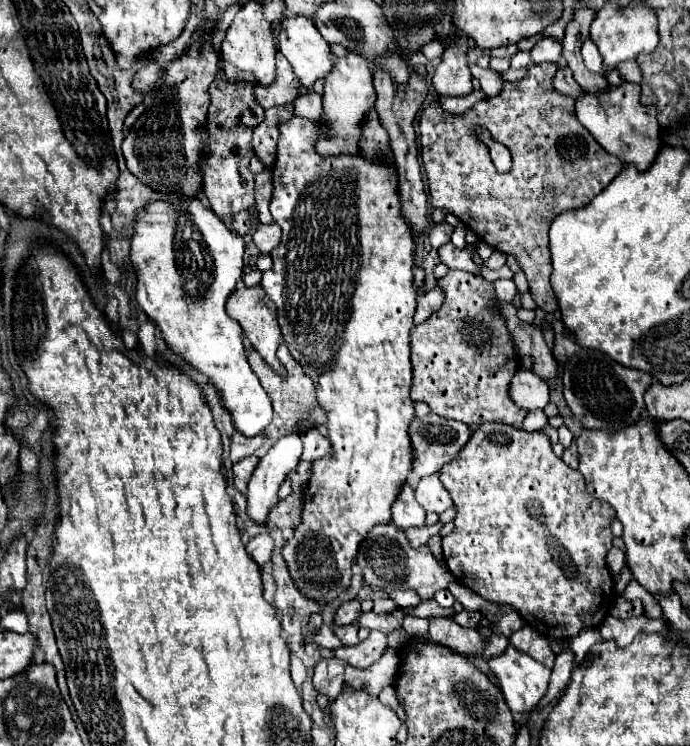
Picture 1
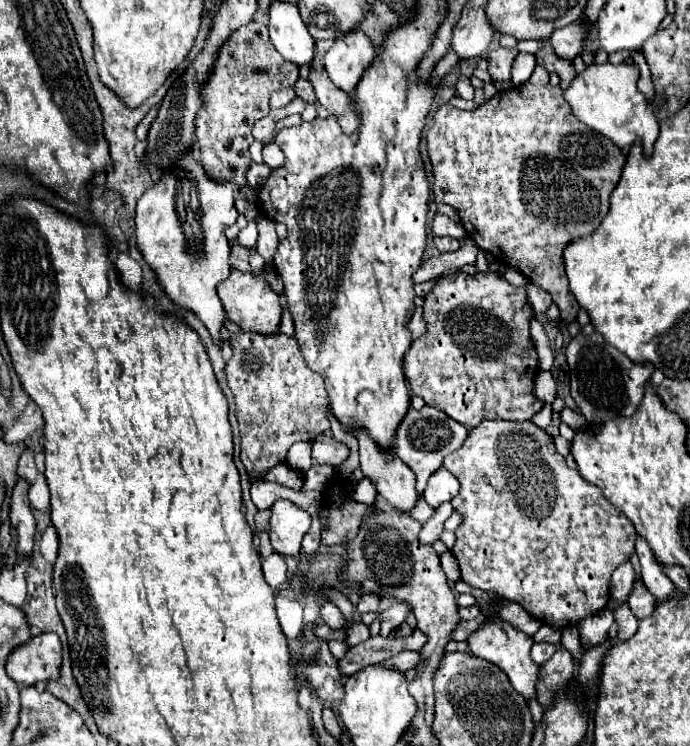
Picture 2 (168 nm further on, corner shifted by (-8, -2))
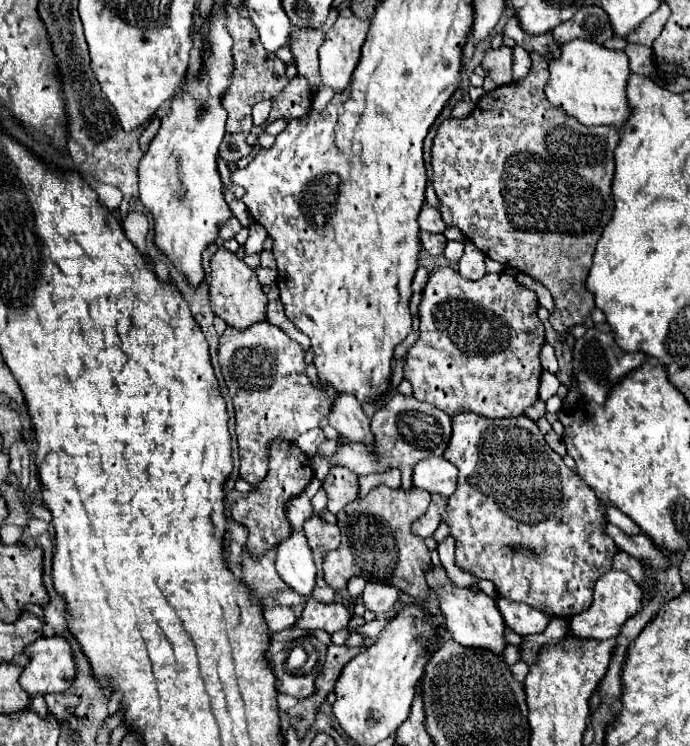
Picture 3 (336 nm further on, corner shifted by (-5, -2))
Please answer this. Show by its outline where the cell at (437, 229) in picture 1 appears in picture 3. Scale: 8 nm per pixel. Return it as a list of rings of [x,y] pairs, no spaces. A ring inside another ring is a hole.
[[[423,204],[419,212],[419,228],[427,232],[445,232],[445,222],[441,218],[441,212],[429,204]]]

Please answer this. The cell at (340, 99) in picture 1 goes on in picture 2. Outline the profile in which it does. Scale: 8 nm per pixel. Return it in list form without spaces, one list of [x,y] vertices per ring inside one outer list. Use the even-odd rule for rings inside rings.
[[[356,30],[334,42],[334,46],[326,52],[324,64],[330,80],[346,94],[354,94],[374,56],[376,50],[368,36],[364,36],[362,30]]]

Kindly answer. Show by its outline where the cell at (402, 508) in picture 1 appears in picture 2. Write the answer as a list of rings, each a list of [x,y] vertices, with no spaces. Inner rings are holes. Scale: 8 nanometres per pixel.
[[[358,432],[356,438],[358,438],[358,444],[360,444],[360,468],[362,468],[364,476],[368,476],[374,482],[378,494],[394,510],[408,514],[420,500],[420,492],[416,490],[416,476],[414,476],[414,472],[396,454],[380,452],[380,448],[374,444],[374,440],[366,432]]]

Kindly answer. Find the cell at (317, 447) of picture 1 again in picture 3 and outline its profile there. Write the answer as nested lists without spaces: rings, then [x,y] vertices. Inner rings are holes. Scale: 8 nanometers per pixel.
[[[395,392],[385,402],[385,406],[381,406],[371,418],[371,432],[375,436],[373,448],[369,448],[367,444],[355,444],[355,442],[341,446],[337,448],[331,464],[341,464],[359,476],[365,476],[371,472],[385,472],[397,466],[403,474],[401,486],[411,488],[413,464],[417,464],[417,460],[423,460],[425,456],[441,456],[445,452],[451,436],[451,418],[433,404],[419,402],[415,396],[403,396]],[[399,416],[401,416],[401,426],[399,426]]]

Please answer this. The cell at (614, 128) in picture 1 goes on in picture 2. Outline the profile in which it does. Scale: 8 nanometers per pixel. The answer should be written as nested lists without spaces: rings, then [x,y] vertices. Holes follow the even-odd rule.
[[[590,64],[572,80],[570,88],[564,92],[564,98],[572,106],[572,112],[580,122],[610,138],[620,150],[628,152],[630,146],[640,142],[644,148],[644,156],[650,158],[656,136],[660,132],[660,124],[656,120],[656,114],[652,114],[646,96],[638,90],[636,82],[638,68],[634,64]]]

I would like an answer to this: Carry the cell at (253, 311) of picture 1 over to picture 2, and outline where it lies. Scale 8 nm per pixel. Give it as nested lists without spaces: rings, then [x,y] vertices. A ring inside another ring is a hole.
[[[232,270],[232,276],[220,282],[218,296],[224,304],[224,310],[228,312],[228,320],[238,324],[244,332],[256,332],[256,334],[278,334],[280,332],[280,318],[282,318],[280,296],[270,288],[270,284],[264,278],[258,278],[250,272]]]

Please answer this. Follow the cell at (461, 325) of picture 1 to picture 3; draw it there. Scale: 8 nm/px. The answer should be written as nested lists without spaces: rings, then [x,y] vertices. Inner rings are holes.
[[[453,266],[437,268],[421,294],[419,304],[419,338],[407,352],[405,378],[413,384],[413,396],[421,402],[429,402],[449,416],[461,410],[471,410],[487,418],[509,418],[521,416],[539,394],[541,362],[539,352],[545,344],[545,328],[537,318],[537,296],[533,290],[517,284],[515,276],[485,274],[473,282],[463,278]]]

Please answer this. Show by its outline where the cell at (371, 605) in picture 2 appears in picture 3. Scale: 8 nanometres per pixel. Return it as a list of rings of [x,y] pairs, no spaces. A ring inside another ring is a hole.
[[[369,582],[363,590],[363,600],[365,608],[373,610],[375,614],[383,614],[391,610],[391,606],[397,602],[399,590],[391,584],[379,584],[379,582]]]

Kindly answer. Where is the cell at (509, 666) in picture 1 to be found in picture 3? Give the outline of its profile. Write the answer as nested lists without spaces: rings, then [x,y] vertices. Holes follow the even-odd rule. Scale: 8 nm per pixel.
[[[423,564],[423,568],[425,568],[425,580],[427,580],[429,588],[439,598],[439,608],[441,608],[441,614],[445,616],[445,628],[449,630],[451,638],[459,644],[465,644],[465,646],[489,648],[491,652],[501,654],[501,650],[507,646],[507,642],[503,640],[505,622],[503,622],[501,612],[497,610],[495,598],[487,596],[483,590],[455,586],[447,578],[447,572],[441,564]]]

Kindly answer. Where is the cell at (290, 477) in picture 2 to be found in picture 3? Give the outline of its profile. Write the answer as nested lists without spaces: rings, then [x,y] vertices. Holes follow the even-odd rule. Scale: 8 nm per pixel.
[[[273,440],[273,444],[269,444],[267,476],[253,488],[253,492],[240,493],[235,489],[227,491],[226,499],[234,504],[232,517],[248,528],[245,548],[253,558],[259,558],[267,550],[277,548],[283,540],[291,536],[293,528],[285,516],[285,504],[291,498],[299,496],[311,480],[313,480],[313,468],[311,468],[309,456],[295,442]]]

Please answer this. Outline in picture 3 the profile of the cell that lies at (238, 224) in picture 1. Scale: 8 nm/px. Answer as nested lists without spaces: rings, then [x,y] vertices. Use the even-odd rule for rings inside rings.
[[[231,216],[227,222],[223,222],[223,224],[219,226],[219,236],[221,236],[223,240],[227,240],[227,238],[233,238],[239,230],[241,230],[239,220],[237,220],[235,216]]]

